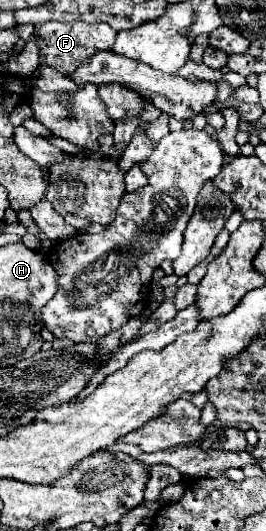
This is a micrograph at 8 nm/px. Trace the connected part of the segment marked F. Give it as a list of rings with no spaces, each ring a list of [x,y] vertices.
[[[48,21],[48,23],[38,23],[36,33],[42,37],[42,41],[40,41],[40,61],[54,67],[56,71],[60,71],[64,75],[72,73],[80,63],[90,61],[90,57],[96,51],[110,49],[114,45],[114,37],[116,37],[116,31],[112,27],[108,27],[106,23],[86,25],[86,23]]]

